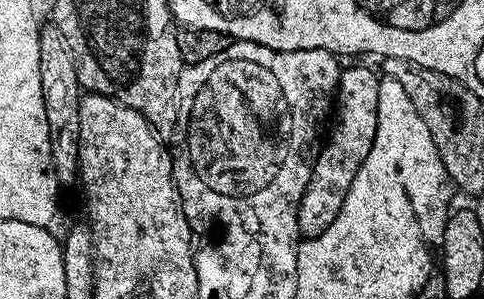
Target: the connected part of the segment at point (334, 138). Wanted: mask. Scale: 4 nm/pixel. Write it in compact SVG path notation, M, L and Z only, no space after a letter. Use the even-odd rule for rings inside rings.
M351 66L339 76L337 91L337 113L334 115L336 126L331 135L318 147L315 161L311 164L311 175L305 196L299 205L299 233L303 238L316 238L341 212L345 196L361 168L365 156L373 148L377 136L377 88L380 75L374 74L367 66Z

